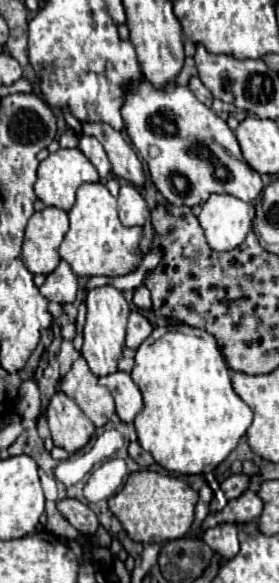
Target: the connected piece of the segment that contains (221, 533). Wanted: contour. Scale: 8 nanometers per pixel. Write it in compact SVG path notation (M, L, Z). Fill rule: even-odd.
M222 523L222 525L210 527L202 533L202 539L218 555L222 555L226 559L232 559L238 553L238 529L236 529L236 525Z

